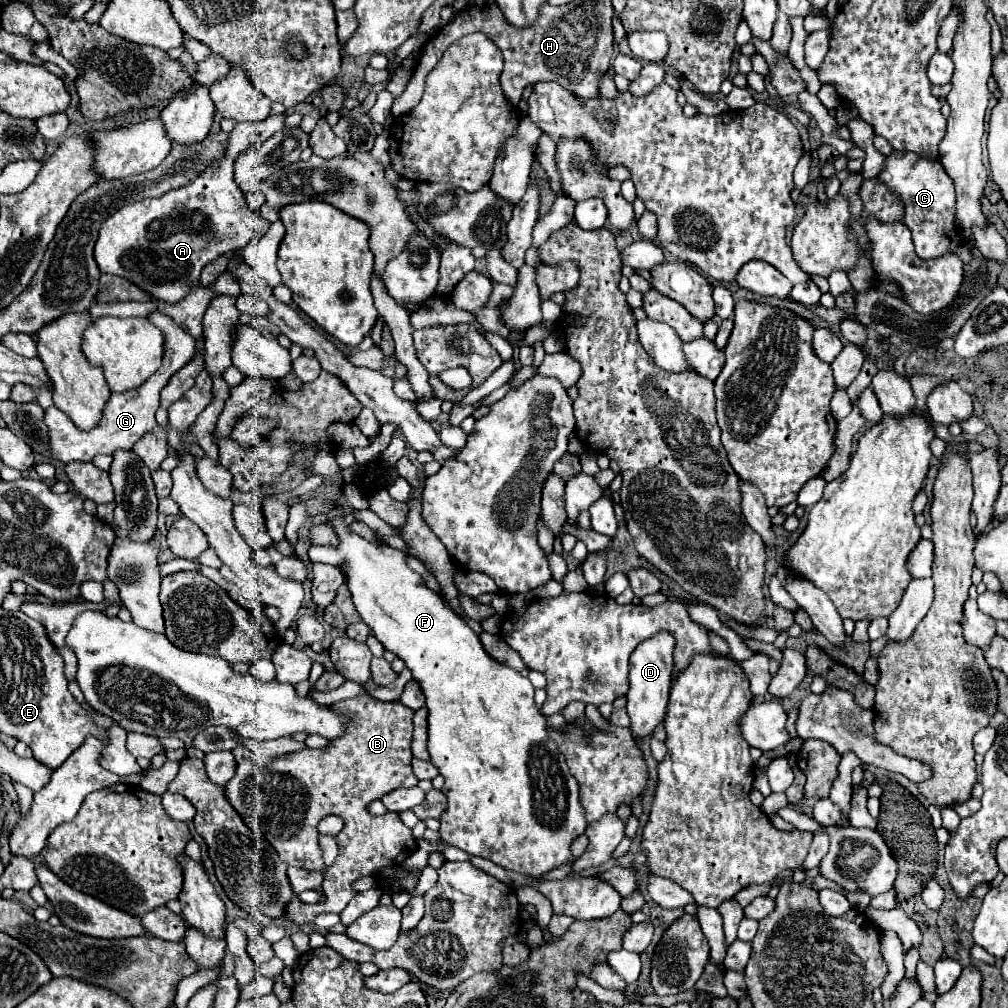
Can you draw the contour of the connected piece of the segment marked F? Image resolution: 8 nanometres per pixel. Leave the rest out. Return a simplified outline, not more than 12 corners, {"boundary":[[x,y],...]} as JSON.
{"boundary":[[360,537],[338,545],[360,619],[404,661],[446,779],[438,831],[542,877],[586,829],[522,673]]}

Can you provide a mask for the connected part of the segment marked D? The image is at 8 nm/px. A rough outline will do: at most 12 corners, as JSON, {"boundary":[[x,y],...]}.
{"boundary":[[666,631],[630,657],[626,711],[640,743],[664,721],[674,639]]}

